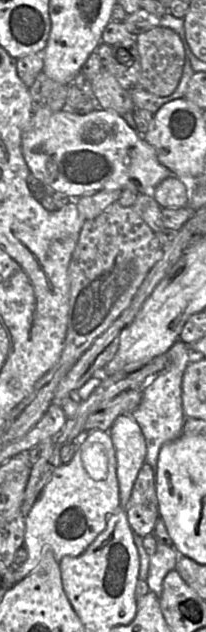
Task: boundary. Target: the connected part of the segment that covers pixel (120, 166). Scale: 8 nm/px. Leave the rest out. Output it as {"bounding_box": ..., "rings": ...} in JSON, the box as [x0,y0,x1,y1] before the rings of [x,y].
{"bounding_box":[21,109,173,198],"rings":[[[94,109],[87,114],[66,111],[33,113],[32,122],[23,133],[21,150],[30,173],[52,188],[73,198],[92,195],[102,190],[137,189],[139,193],[152,193],[167,177],[173,176],[170,169],[162,165],[155,149],[146,142],[136,129],[131,128],[115,111]]]}

